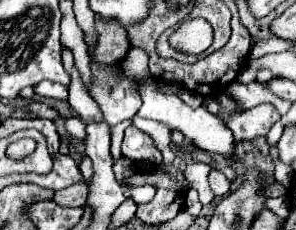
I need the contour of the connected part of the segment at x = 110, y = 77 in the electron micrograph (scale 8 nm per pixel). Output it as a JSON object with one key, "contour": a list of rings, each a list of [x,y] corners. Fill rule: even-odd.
{"contour":[[[91,60],[91,70],[95,78],[91,96],[101,106],[105,120],[111,126],[117,126],[119,122],[133,118],[141,108],[141,100],[139,100],[141,96],[137,94],[137,88],[133,88],[133,80],[129,80],[125,74],[119,74],[117,78],[113,70],[93,60]]]}

